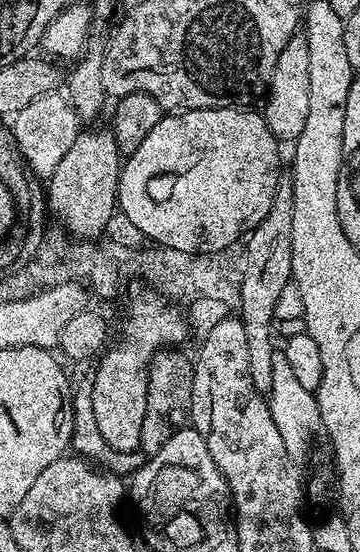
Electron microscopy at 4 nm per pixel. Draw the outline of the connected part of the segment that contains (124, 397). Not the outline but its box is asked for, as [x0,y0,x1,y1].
[92,291,188,452]

